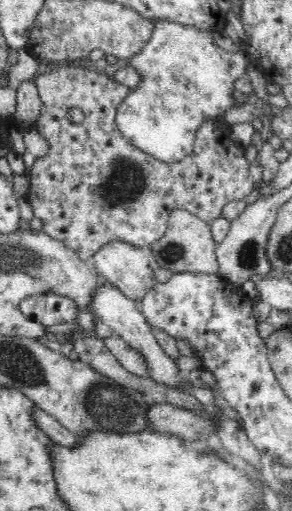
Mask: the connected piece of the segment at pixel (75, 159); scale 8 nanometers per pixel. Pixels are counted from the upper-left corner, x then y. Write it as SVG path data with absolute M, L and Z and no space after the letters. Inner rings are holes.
M82 64L57 67L53 73L37 76L34 82L42 109L33 127L47 139L49 151L45 158L35 160L27 174L30 186L27 186L25 198L34 211L34 217L43 221L42 230L71 248L84 262L100 247L117 240L137 247L151 247L154 241L163 237L168 213L173 209L187 210L209 224L222 215L224 205L230 201L245 200L253 191L250 163L243 147L230 137L229 125L211 121L203 123L196 131L191 155L182 163L170 165L131 145L116 129L117 105L127 97L128 88L125 85ZM73 108L83 111L81 123L73 123L67 117Z

